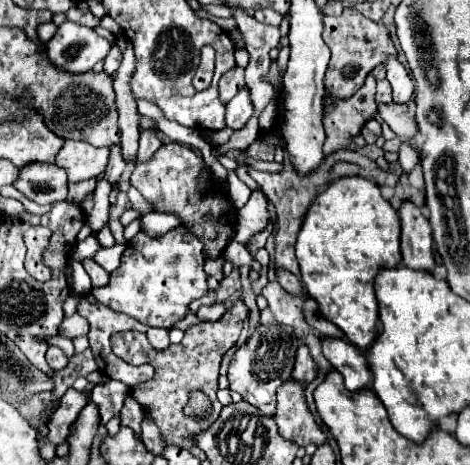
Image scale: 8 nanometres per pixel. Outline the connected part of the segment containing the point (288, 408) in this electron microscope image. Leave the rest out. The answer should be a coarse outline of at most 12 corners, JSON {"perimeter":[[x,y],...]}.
{"perimeter":[[304,383],[278,389],[280,435],[306,447],[326,443],[306,405]]}

